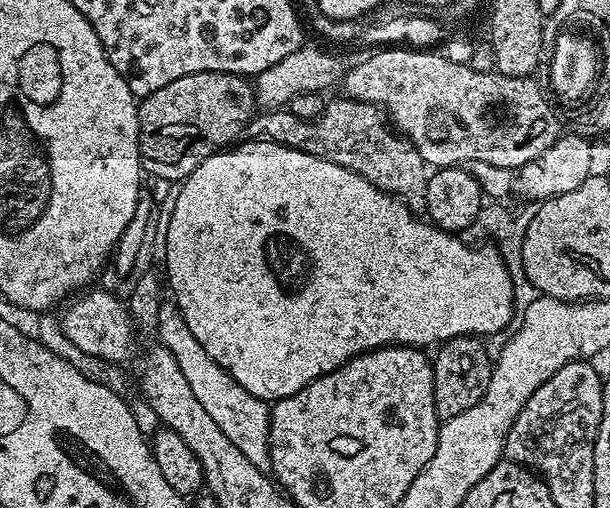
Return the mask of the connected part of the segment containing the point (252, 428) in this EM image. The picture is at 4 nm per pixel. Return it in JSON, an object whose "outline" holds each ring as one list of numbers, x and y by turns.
{"outline":[[165,301,162,305,162,309,158,313,155,334,160,335,159,342,166,349,170,349,174,361,178,361,178,369,182,369,186,381,190,381,190,389,194,392,194,397,198,397,198,402,206,409,206,413,210,413,211,419,218,424,218,429,222,429,222,433,226,433,226,437,230,437,230,441,234,441,234,445,238,445,240,452,255,467,267,468,270,463,268,457,269,404,265,400,246,393,246,389,242,385,238,385,238,381,234,381,234,377,230,377,228,371,222,369,218,365,218,361,214,361,214,357,210,357,210,353,206,353,206,349,202,349,202,345,198,345,198,337,194,337,194,333,190,333,190,325,186,325,186,321,177,309,175,302]]}

